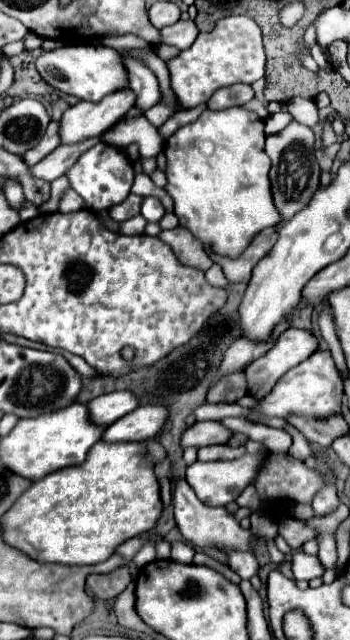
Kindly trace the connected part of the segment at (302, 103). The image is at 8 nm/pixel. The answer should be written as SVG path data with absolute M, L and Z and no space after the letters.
M293 97L287 103L287 111L293 115L295 121L299 121L299 123L303 123L307 127L313 127L319 121L315 101L309 101L309 99L303 99L303 97Z

